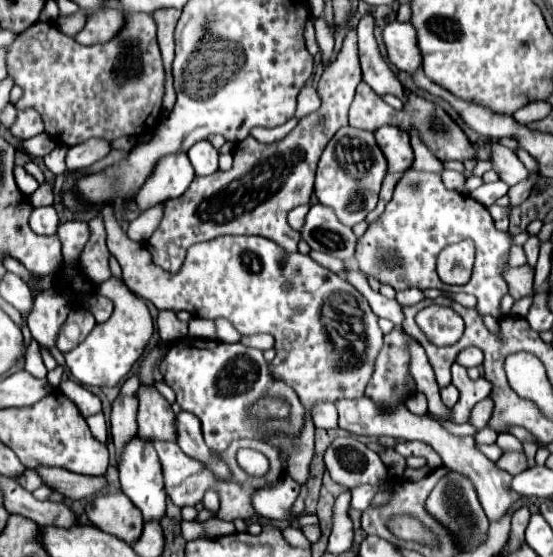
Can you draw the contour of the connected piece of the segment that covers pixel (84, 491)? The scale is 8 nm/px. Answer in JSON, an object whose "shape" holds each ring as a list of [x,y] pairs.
{"shape":[[[39,466],[39,468],[35,468],[35,472],[41,476],[43,484],[47,484],[49,488],[57,490],[59,494],[63,494],[65,498],[71,498],[71,500],[89,498],[99,488],[105,486],[103,476],[101,478],[81,476],[81,474],[73,474],[73,472],[67,472],[65,468],[57,468],[57,466]]]}

